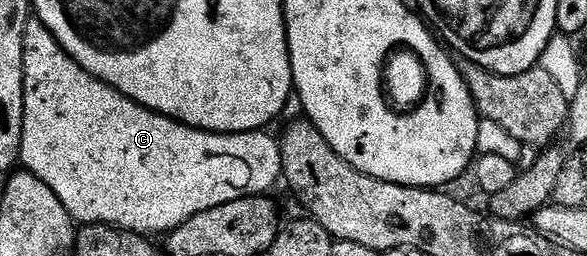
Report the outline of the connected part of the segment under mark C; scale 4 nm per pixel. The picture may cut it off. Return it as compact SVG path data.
M37 18L28 19L25 26L25 54L23 55L23 73L25 74L25 114L23 115L23 133L21 134L21 150L19 158L22 167L32 172L61 202L67 205L67 213L72 221L88 224L111 224L114 228L123 228L127 232L166 234L189 222L197 214L209 210L213 206L225 206L225 202L233 202L246 196L261 196L270 193L275 183L280 183L283 174L283 163L279 153L278 139L273 135L266 136L266 131L258 132L206 132L200 128L190 128L180 120L170 120L159 112L150 112L145 106L130 100L116 88L111 88L101 82L93 74L89 74L74 60L64 48L59 45L57 38Z

